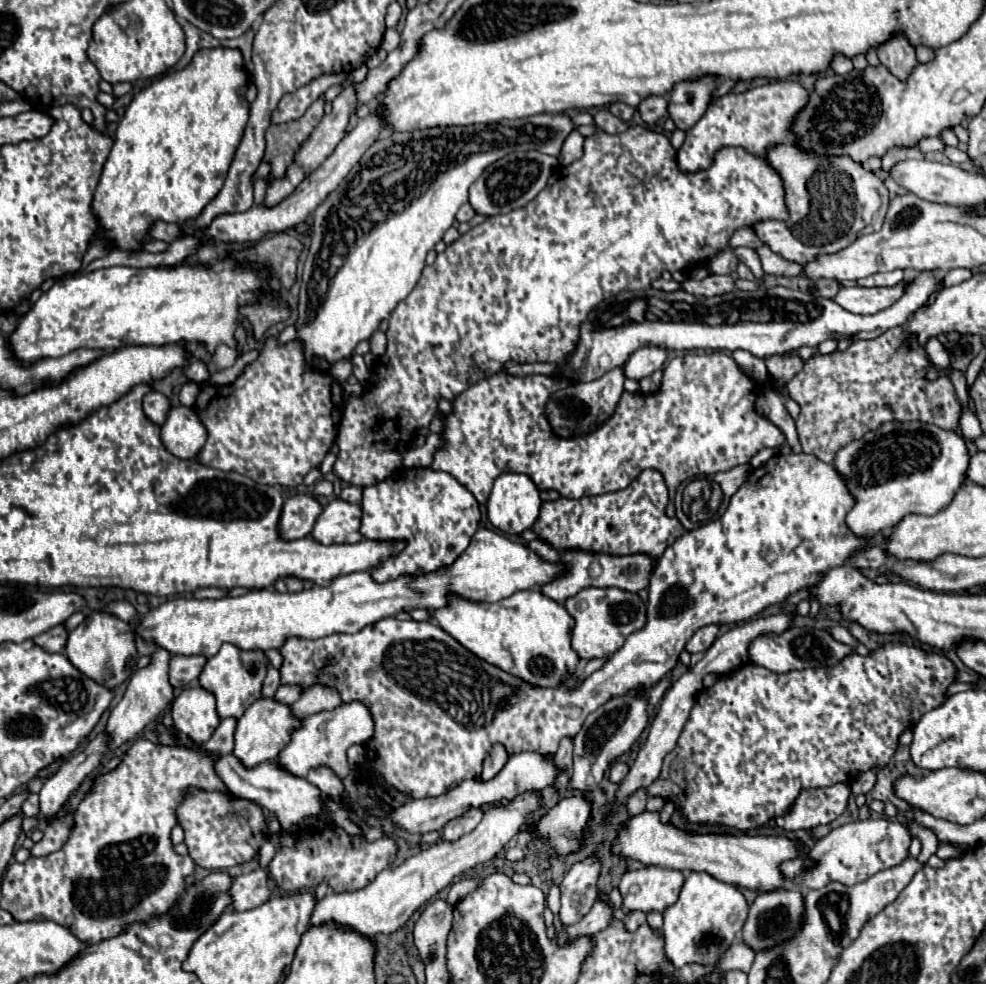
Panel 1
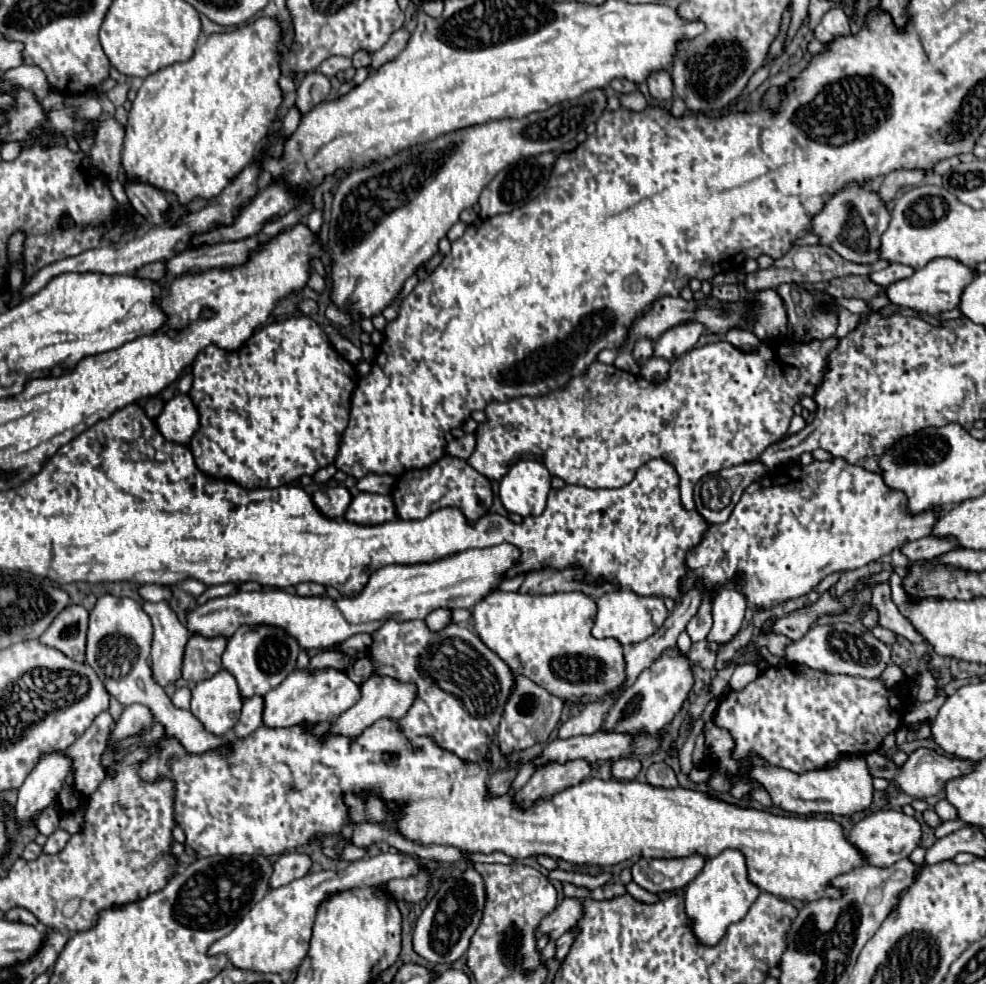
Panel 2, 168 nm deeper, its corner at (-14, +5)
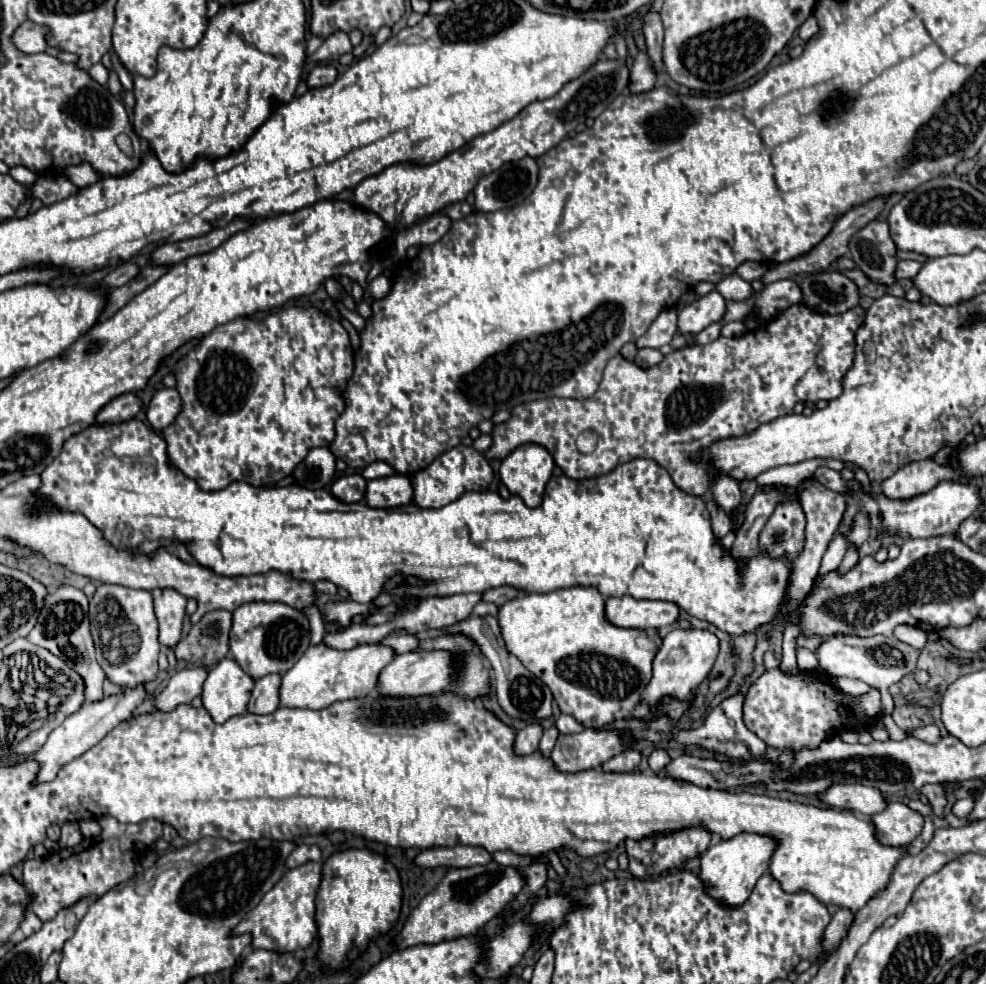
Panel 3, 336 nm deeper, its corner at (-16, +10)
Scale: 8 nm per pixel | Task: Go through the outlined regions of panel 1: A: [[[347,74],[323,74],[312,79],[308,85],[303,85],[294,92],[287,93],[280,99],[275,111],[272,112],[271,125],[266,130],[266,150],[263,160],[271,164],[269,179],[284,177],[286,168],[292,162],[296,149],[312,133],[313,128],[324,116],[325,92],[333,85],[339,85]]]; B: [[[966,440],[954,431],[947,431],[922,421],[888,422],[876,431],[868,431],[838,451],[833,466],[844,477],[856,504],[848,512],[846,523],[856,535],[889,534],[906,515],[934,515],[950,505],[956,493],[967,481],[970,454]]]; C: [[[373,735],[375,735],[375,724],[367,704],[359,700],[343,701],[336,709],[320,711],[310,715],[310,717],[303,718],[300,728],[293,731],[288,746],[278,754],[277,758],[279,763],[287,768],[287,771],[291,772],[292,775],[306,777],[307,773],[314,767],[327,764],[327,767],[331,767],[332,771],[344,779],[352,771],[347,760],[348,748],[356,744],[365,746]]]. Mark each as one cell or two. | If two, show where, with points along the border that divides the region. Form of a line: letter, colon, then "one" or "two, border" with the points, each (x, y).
A: two, border (324, 94), (296, 120), (271, 124)
B: one
C: one

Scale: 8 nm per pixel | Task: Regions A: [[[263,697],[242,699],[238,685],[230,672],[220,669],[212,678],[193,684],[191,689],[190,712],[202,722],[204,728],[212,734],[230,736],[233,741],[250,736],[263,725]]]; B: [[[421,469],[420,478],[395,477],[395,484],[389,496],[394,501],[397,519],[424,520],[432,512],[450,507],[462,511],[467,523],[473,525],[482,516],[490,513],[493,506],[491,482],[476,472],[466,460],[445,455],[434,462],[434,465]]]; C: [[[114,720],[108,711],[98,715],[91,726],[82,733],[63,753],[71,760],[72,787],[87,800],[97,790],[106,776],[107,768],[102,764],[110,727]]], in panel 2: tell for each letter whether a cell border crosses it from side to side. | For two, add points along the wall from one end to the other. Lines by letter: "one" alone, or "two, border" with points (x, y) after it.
A: two, border (243, 699), (239, 717), (235, 721), (229, 733), (230, 735)
B: one
C: one

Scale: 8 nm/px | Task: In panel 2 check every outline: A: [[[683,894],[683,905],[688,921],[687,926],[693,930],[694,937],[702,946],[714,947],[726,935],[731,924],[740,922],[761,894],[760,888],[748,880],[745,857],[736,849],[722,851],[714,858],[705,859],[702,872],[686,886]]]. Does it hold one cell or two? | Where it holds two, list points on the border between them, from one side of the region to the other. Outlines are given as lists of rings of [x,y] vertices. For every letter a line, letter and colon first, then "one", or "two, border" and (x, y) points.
A: one

